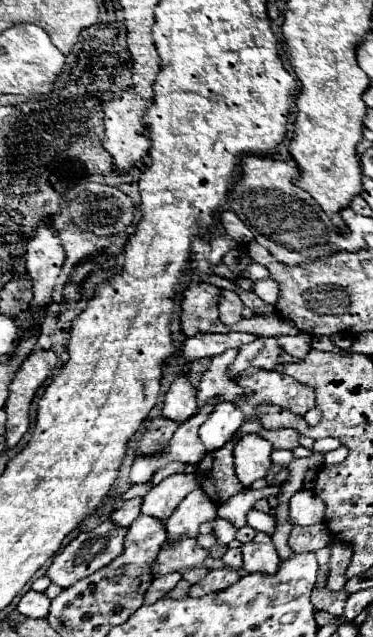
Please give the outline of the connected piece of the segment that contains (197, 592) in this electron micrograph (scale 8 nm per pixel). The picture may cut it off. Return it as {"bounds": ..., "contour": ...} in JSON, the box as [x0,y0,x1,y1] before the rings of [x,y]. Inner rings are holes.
{"bounds":[190,568,240,598],"contour":[[[220,568],[220,570],[210,570],[206,574],[206,578],[202,578],[200,582],[196,582],[190,588],[190,596],[192,598],[202,598],[206,594],[214,594],[214,592],[222,592],[226,588],[230,588],[232,584],[236,584],[240,580],[238,572],[230,570],[230,568]]]}

